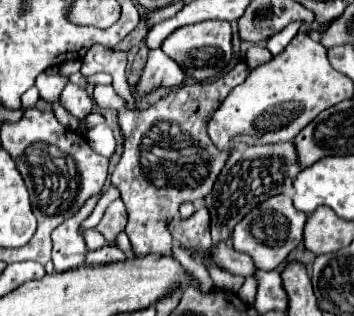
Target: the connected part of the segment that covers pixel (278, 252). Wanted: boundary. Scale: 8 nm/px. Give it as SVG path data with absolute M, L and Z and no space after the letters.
M278 194L268 198L254 208L250 214L246 214L232 232L232 246L238 252L246 252L252 256L256 268L260 270L276 270L286 256L300 244L302 240L302 228L306 224L306 214L298 212L292 206L292 198L286 194Z

